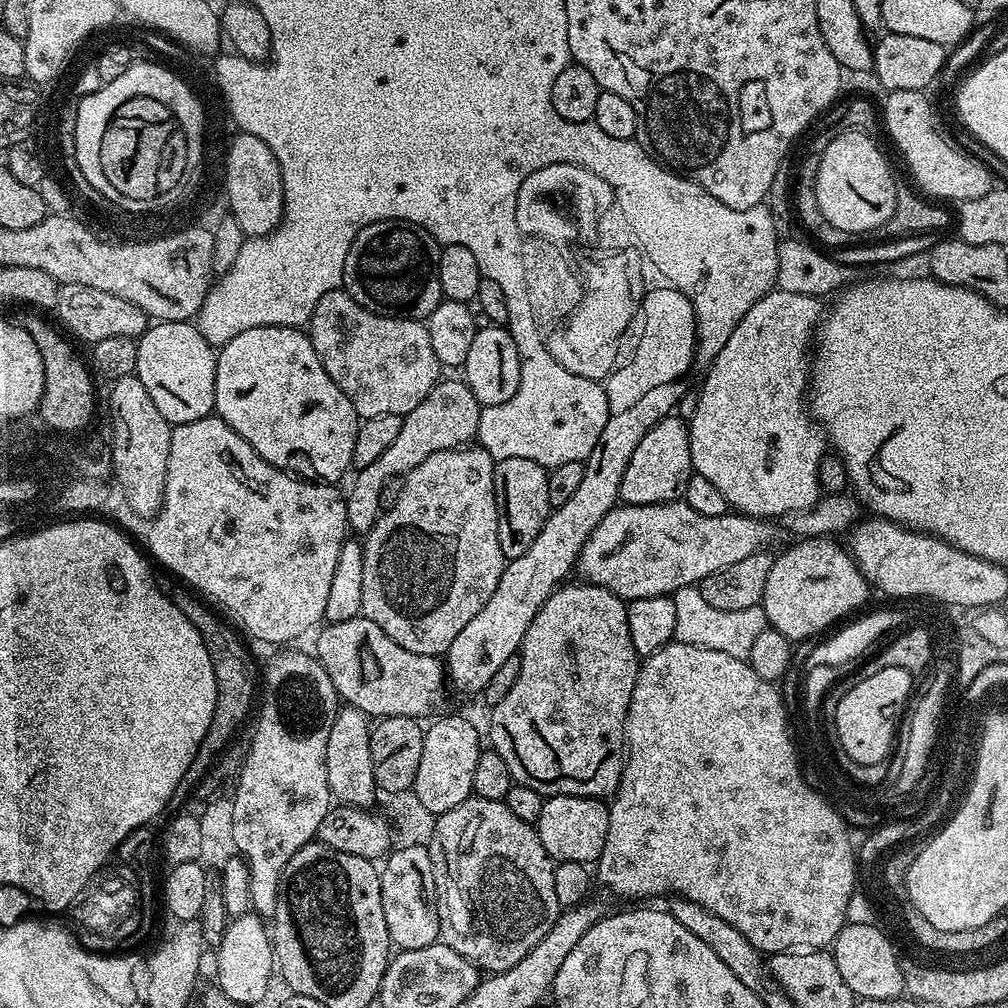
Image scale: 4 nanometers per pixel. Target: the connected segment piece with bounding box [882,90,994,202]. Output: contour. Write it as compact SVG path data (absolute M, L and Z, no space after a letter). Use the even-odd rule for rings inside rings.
M898 90L887 93L882 104L882 128L888 131L890 139L896 143L898 151L904 155L908 163L908 172L916 179L915 187L925 197L935 198L940 202L953 200L959 202L970 198L982 198L994 187L994 177L988 167L971 151L963 152L955 148L940 133L936 125L936 116L932 113L932 104L924 92L914 90Z

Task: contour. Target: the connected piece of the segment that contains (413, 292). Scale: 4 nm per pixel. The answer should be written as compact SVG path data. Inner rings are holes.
M375 220L370 226L366 226L362 231L356 233L356 237L352 239L352 245L346 254L346 262L344 263L343 291L348 292L350 298L354 298L354 302L358 302L364 308L369 308L372 312L377 312L383 316L401 316L407 320L427 321L428 315L438 307L442 299L442 282L438 282L438 258L440 257L440 250L441 245L436 243L435 238L418 226L401 224L399 220Z

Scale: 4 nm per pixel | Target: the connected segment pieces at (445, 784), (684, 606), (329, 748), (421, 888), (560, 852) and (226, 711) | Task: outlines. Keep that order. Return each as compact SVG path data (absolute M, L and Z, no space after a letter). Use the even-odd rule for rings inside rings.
M444 716L424 728L422 758L411 791L426 810L435 814L454 810L473 795L474 766L482 751L480 736L482 740L481 729L479 732L464 716Z
M699 587L679 588L672 593L674 610L678 610L678 626L675 639L681 644L722 650L722 654L730 654L739 660L747 660L758 634L769 627L768 619L760 604L750 606L750 610L718 610L706 603L702 598Z
M351 706L341 707L334 718L334 726L330 726L330 738L326 741L326 782L332 791L333 801L339 802L341 805L371 809L376 796L378 797L376 779L374 778L374 761L370 758L371 733L369 717Z
M427 845L393 849L380 870L383 914L391 943L401 951L421 949L439 939L440 917L436 909L436 884Z
M549 796L534 827L542 846L546 846L546 854L553 861L592 866L602 854L602 846L606 846L608 804L595 796Z
M183 591L175 593L174 599L178 610L182 610L182 614L186 614L186 618L190 618L194 630L198 630L198 634L202 634L202 642L206 642L206 650L210 654L210 662L214 666L216 705L212 725L210 730L206 730L206 738L202 738L202 746L198 750L194 762L190 762L190 770L186 770L186 774L182 774L182 782L178 782L178 786L174 786L174 794L170 794L168 808L172 810L183 809L192 799L194 793L201 787L209 768L215 764L217 756L232 743L237 735L236 727L247 718L248 711L250 711L250 716L254 708L254 701L258 696L258 676L252 673L252 660L248 657L243 642L236 640L235 634L237 635L237 633L215 611L207 612L199 604L201 601L191 591ZM252 699L254 699L253 704Z

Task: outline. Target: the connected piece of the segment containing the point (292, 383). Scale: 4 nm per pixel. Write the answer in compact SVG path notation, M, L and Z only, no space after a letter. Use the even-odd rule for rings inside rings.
M258 326L254 330L242 330L242 334L230 338L230 342L226 342L219 349L216 358L216 385L214 386L214 394L216 395L215 415L221 416L238 435L246 438L246 442L250 442L250 446L254 446L256 453L266 463L273 464L276 468L283 468L285 470L308 468L309 473L307 472L307 475L320 482L340 482L336 480L342 479L344 471L349 471L352 468L354 438L358 434L362 420L361 417L357 416L350 398L346 398L346 394L342 394L342 390L338 390L338 386L332 381L330 374L326 374L326 370L314 350L312 340L308 337L307 331L300 328L287 328L286 326Z

